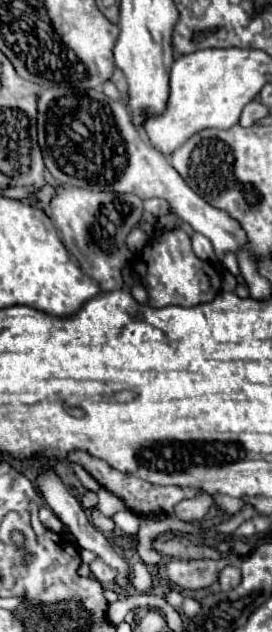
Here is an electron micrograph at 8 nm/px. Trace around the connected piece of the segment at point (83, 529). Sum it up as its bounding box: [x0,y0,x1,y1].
[38,470,130,590]

